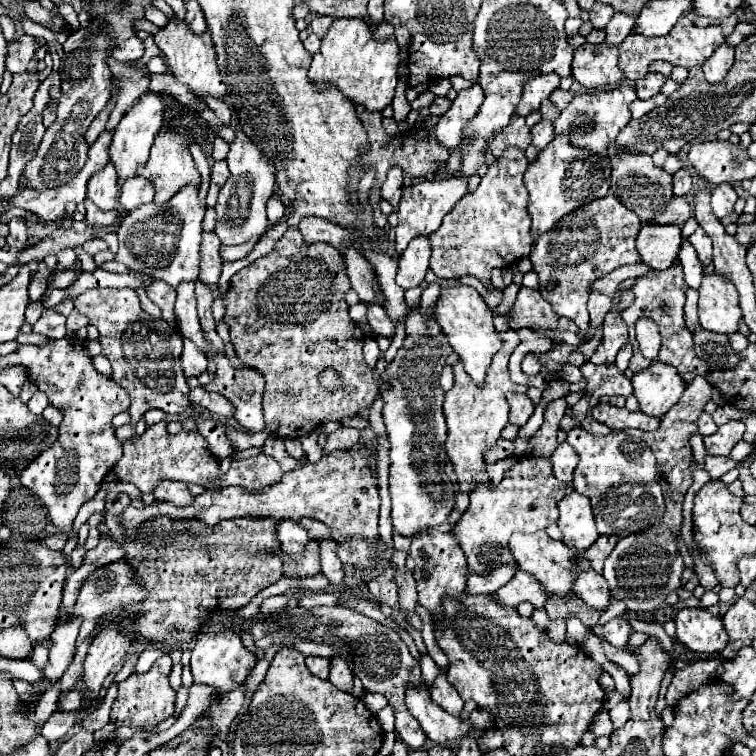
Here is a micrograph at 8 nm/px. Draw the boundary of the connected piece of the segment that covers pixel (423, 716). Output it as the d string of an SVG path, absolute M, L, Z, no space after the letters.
M423 679L417 685L407 687L405 703L433 743L449 743L453 739L461 739L471 729L469 721L449 715L445 709L437 707L431 701L429 689Z

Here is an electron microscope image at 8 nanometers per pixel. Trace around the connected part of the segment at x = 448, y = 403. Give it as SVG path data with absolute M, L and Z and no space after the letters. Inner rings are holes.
M503 333L503 347L501 351L493 357L493 363L487 371L487 379L485 379L485 387L475 387L475 383L469 379L469 375L463 371L461 363L453 365L453 373L455 373L455 383L453 387L445 393L445 403L443 403L443 413L447 419L447 455L455 467L457 473L457 489L461 493L469 493L473 491L473 487L477 485L491 485L491 479L485 471L487 463L483 459L483 455L489 451L489 447L493 447L493 443L501 437L503 427L509 423L507 421L507 391L526 393L525 385L518 385L509 379L509 355L513 353L513 349L519 345L519 337L515 333Z

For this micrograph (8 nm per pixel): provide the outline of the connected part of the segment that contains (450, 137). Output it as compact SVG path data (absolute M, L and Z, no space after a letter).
M475 79L469 89L463 89L457 93L449 111L439 119L435 127L437 141L449 149L455 149L461 143L461 131L465 123L477 113L481 103L483 103L483 91L479 85L479 79Z

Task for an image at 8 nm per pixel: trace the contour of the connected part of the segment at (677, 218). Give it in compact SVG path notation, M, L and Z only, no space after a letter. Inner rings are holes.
M675 197L667 209L657 215L657 219L653 219L653 223L663 223L663 225L677 225L677 227L683 227L683 223L691 217L691 205L689 205L689 199L687 197Z

